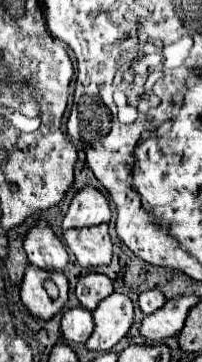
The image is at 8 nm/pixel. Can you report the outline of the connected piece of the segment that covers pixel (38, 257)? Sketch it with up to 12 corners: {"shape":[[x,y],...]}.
{"shape":[[41,218],[23,236],[31,264],[65,272],[67,250]]}

